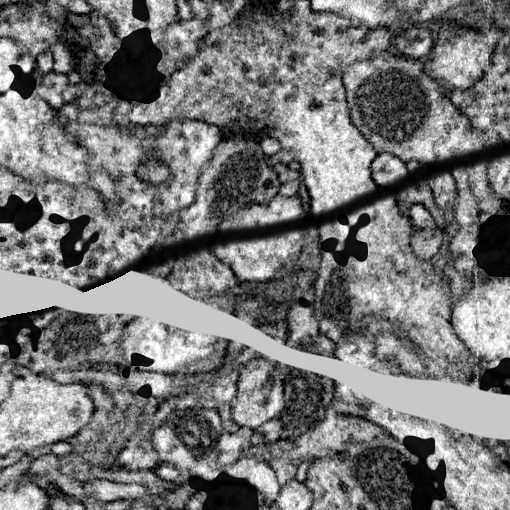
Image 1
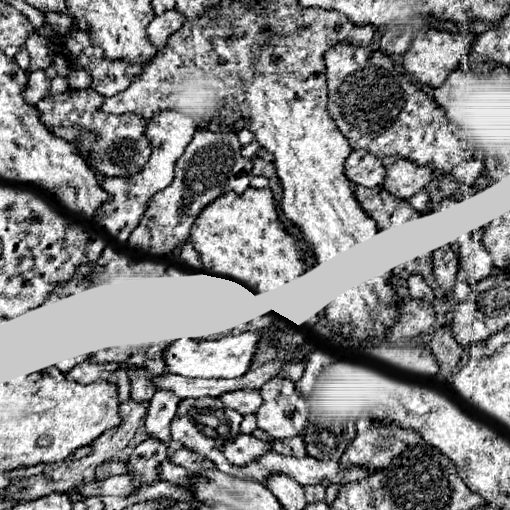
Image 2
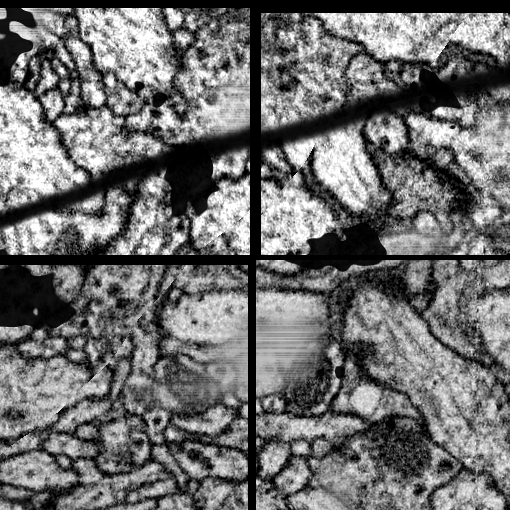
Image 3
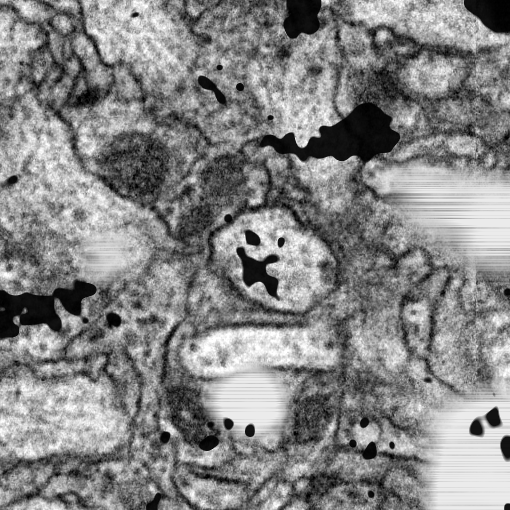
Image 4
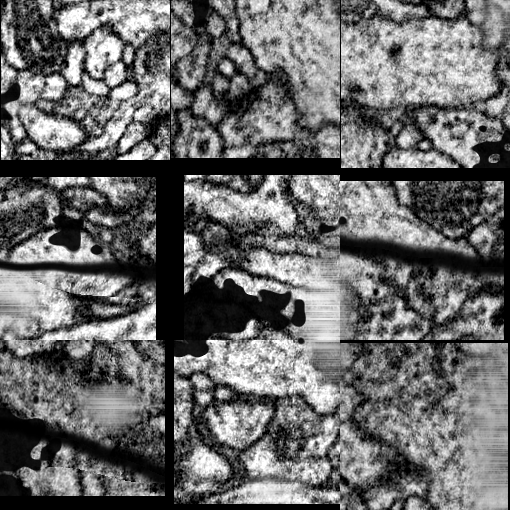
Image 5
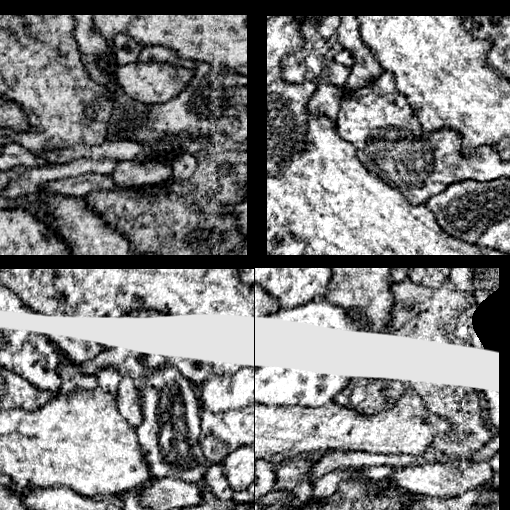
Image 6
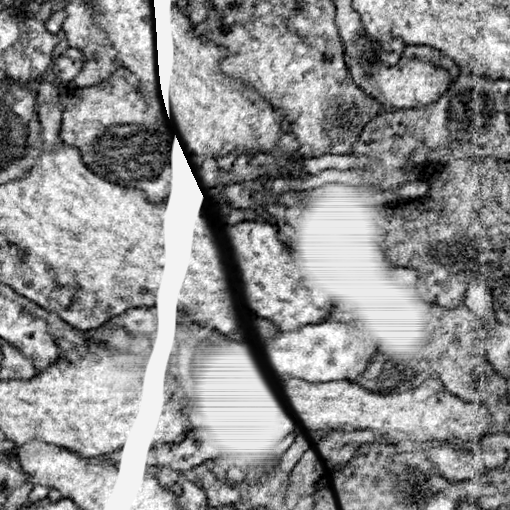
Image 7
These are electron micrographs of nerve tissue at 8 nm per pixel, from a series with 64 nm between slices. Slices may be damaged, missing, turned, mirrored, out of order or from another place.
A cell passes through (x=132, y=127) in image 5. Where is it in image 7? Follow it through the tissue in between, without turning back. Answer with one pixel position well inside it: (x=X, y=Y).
(x=307, y=501)

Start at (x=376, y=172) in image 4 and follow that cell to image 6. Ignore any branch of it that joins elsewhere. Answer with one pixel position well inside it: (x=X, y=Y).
(x=129, y=174)

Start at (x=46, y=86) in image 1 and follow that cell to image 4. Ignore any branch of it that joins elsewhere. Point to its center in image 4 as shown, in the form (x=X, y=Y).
(x=63, y=90)

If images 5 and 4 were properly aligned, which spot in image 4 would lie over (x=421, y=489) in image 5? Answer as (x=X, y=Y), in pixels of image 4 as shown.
(x=272, y=130)

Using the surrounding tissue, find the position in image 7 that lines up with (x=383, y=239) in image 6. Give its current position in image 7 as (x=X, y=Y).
(x=113, y=240)

